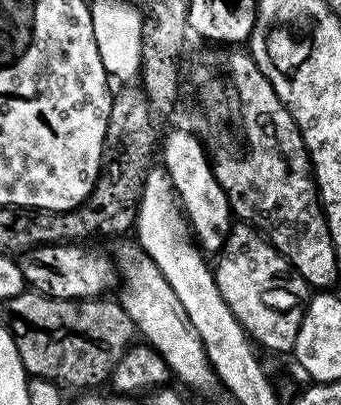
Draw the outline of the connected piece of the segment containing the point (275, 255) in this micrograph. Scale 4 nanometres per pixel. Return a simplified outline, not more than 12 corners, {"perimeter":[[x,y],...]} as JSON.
{"perimeter":[[245,221],[216,259],[246,334],[292,352],[311,288]]}

